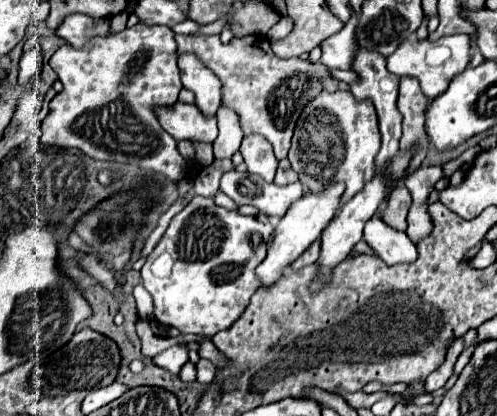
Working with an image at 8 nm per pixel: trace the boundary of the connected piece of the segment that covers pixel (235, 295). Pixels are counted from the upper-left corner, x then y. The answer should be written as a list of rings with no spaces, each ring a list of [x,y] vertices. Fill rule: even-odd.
[[[194,196],[182,212],[178,212],[158,246],[148,256],[146,264],[142,266],[142,284],[150,292],[154,300],[154,316],[158,322],[178,328],[182,334],[204,334],[214,336],[220,330],[226,330],[246,308],[250,296],[258,288],[258,278],[254,276],[254,268],[266,256],[266,244],[274,232],[274,226],[266,214],[256,216],[242,216],[236,210],[226,210],[216,206],[212,198]],[[162,252],[170,252],[174,258],[174,268],[168,278],[158,278],[152,274],[150,264]]]

